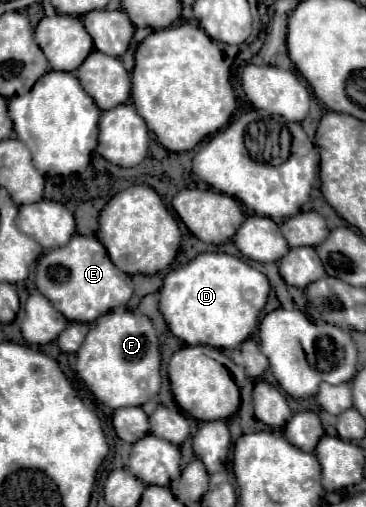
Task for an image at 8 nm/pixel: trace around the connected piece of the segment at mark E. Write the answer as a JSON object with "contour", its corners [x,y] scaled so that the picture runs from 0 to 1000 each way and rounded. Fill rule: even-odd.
{"contour":[[[197,464],[191,479],[126,495],[98,523],[98,566],[131,594],[186,629],[213,637],[251,637],[279,617],[333,606],[361,586],[350,542],[311,527],[284,495],[284,483],[257,467]]]}

